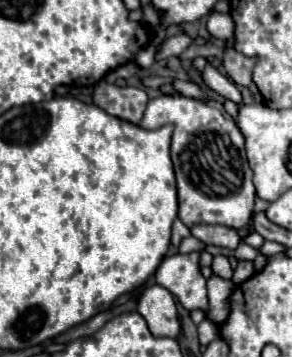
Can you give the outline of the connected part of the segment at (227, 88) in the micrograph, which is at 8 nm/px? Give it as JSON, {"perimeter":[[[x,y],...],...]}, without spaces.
{"perimeter":[[[209,63],[205,66],[205,70],[203,70],[203,84],[205,84],[205,88],[217,92],[219,96],[233,100],[235,104],[241,102],[241,92],[237,90],[235,82],[231,82],[227,76],[219,74],[219,72],[213,68],[213,65]]]}

